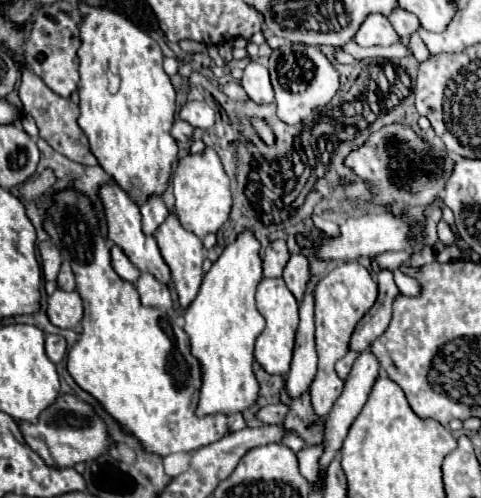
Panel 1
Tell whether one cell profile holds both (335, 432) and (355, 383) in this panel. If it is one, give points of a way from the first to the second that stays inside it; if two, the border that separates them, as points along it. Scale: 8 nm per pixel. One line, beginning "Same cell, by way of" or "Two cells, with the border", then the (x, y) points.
Same cell, by way of (348, 407)

